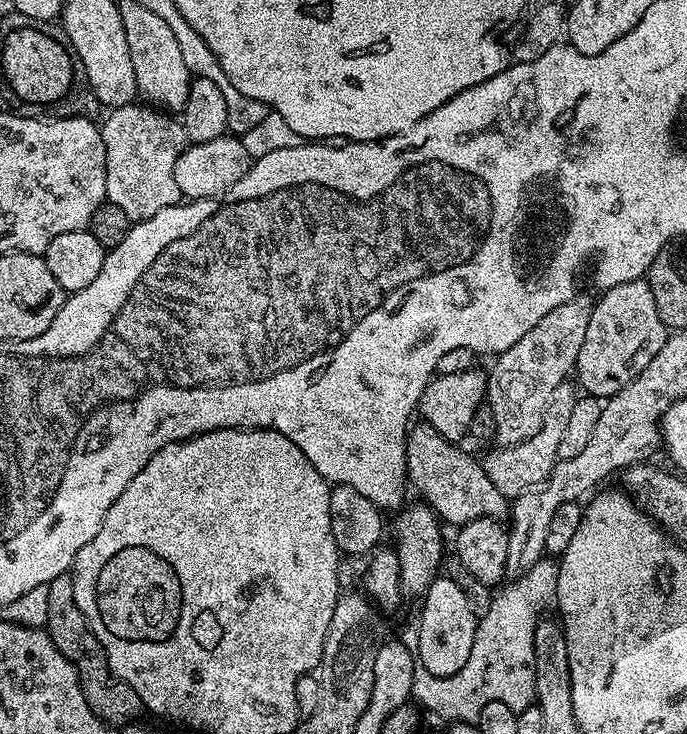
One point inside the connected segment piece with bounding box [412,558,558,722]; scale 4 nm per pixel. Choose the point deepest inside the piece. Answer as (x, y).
(501, 667)

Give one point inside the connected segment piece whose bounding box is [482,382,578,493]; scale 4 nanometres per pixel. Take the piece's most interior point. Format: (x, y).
(534, 459)

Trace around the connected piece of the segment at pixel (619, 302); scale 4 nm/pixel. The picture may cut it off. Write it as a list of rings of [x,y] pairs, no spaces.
[[[647,279],[622,282],[622,286],[605,288],[599,295],[600,301],[591,305],[586,339],[582,342],[582,350],[578,350],[574,376],[580,379],[579,387],[584,387],[587,395],[607,398],[630,386],[630,382],[650,366],[650,358],[662,350],[670,330],[658,314],[654,290],[650,290]]]

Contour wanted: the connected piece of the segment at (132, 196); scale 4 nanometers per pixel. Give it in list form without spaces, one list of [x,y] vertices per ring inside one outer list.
[[[133,102],[113,108],[100,124],[102,142],[106,146],[106,200],[126,210],[133,222],[148,220],[158,210],[181,203],[178,182],[174,182],[174,166],[190,141],[183,123],[175,115],[165,114],[152,106]]]

